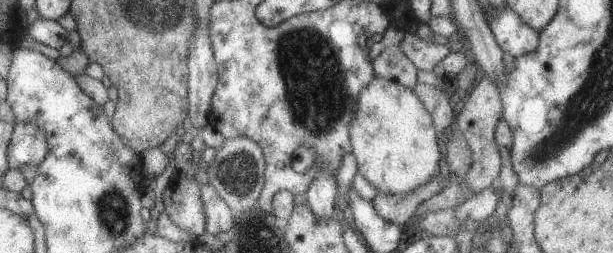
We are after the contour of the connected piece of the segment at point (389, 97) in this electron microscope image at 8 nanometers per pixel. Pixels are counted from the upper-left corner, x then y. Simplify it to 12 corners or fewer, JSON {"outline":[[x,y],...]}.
{"outline":[[375,77],[350,121],[358,173],[410,195],[445,156],[413,88]]}

